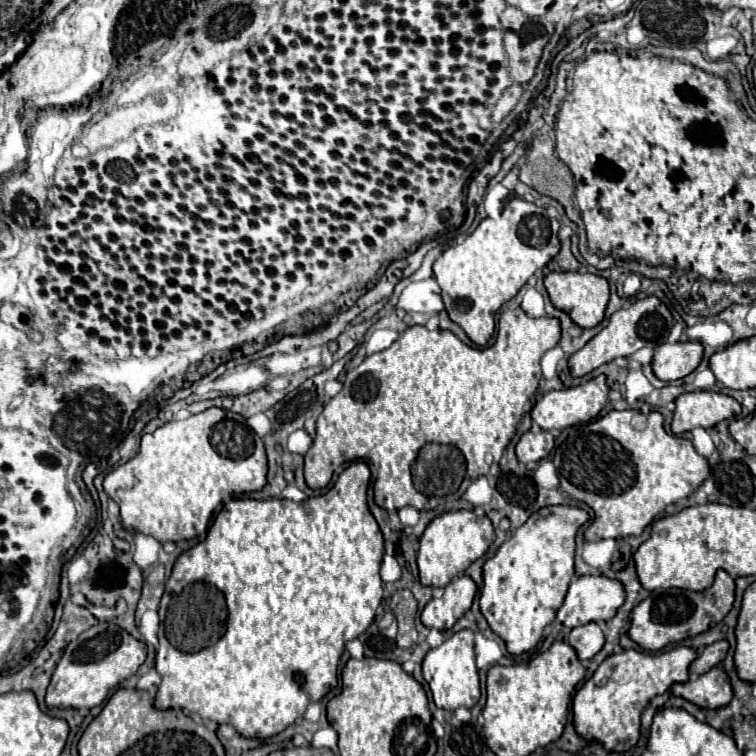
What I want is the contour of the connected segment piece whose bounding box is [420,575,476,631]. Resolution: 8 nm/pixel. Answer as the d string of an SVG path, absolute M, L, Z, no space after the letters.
M456 577L450 585L444 587L444 595L440 599L432 599L420 619L428 629L448 631L472 605L476 595L476 583L468 577Z

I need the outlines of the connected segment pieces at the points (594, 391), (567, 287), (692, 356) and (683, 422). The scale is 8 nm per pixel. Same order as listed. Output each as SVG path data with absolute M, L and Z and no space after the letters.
M600 375L600 377L594 377L578 387L570 387L570 389L562 389L562 391L548 391L542 399L538 399L538 403L532 407L530 411L530 417L532 421L544 429L544 431L550 431L550 429L564 429L564 427L570 427L570 425L576 425L576 423L586 423L590 419L594 419L602 407L606 405L606 395L608 395L608 385L606 385L606 377Z
M566 271L566 273L550 273L544 277L544 287L550 295L550 301L556 309L564 311L570 315L570 319L582 327L582 329L592 329L604 319L606 303L610 299L610 289L604 277L592 275L592 273L576 273L576 271Z
M696 341L686 343L662 343L654 349L652 371L662 381L676 381L692 373L700 359L704 347Z
M692 391L676 399L672 433L680 435L692 431L694 427L710 429L724 419L734 419L740 415L740 403L724 393L714 391Z

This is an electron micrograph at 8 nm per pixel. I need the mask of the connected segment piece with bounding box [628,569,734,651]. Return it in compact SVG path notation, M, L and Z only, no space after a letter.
M720 569L716 573L714 585L700 593L666 589L666 591L660 591L660 593L654 591L652 595L648 595L648 599L638 603L630 613L628 637L646 651L660 651L668 643L696 637L698 633L712 629L730 613L732 603L734 603L734 579Z

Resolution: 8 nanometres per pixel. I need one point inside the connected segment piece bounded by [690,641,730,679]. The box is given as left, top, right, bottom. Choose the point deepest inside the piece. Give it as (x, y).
(713, 654)

